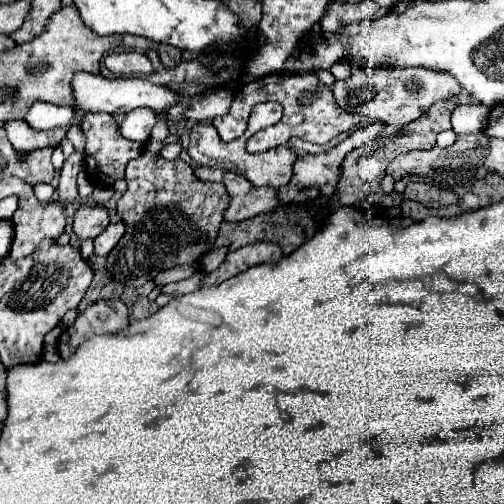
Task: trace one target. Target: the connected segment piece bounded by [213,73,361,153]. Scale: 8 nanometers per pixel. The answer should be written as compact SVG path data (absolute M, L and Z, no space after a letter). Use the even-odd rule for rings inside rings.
M271 73L271 75L265 75L257 81L251 81L247 83L235 97L233 97L233 103L231 103L231 109L227 115L223 117L215 117L213 119L213 125L217 127L219 135L223 141L233 141L237 137L243 135L245 127L247 127L247 119L251 115L251 109L257 105L257 103L263 103L263 101L277 101L283 105L283 119L281 123L273 125L273 127L267 127L259 133L255 133L249 141L249 151L251 153L261 153L261 151L267 151L267 149L273 149L273 147L279 147L279 145L285 145L291 137L301 137L305 141L311 141L311 143L327 143L331 141L333 137L337 137L339 133L355 127L361 117L357 115L349 115L345 113L343 109L339 109L339 105L335 103L333 99L333 93L327 85L323 85L315 75L283 75L283 73ZM295 113L301 113L303 115L303 121L293 125L289 121L291 115Z

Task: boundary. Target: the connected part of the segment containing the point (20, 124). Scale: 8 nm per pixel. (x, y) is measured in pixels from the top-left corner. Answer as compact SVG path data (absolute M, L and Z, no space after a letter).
M5 121L5 131L15 149L35 151L55 147L63 139L63 131L35 131L25 121Z

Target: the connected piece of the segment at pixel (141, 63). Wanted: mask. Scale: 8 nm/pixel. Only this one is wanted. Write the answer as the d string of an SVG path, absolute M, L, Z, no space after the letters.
M121 51L121 53L111 53L105 59L105 65L113 73L155 73L151 61L147 55L135 53L135 51Z

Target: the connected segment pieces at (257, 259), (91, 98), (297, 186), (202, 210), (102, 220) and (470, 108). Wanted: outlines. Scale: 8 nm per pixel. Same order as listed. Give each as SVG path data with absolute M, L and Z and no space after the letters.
M253 243L253 245L245 245L237 251L231 251L225 261L221 263L219 269L211 271L211 273L203 273L201 277L201 287L209 287L209 285L217 285L217 283L223 283L225 279L241 273L241 271L247 271L255 265L261 265L261 263L275 263L283 257L279 245L275 243Z
M75 73L71 81L73 89L73 101L75 101L75 111L101 111L101 113L123 113L126 114L135 107L149 107L159 113L167 111L175 103L179 103L179 93L171 91L167 87L159 87L147 79L141 77L121 77L121 79L105 79L101 75L91 75L91 73Z
M367 125L363 129L357 129L353 135L349 135L345 141L341 141L339 145L331 147L329 151L325 153L319 153L319 155L303 155L295 161L295 167L293 167L293 177L291 177L291 183L278 190L278 197L280 204L303 204L307 201L314 200L319 195L333 195L335 191L335 185L339 181L339 165L343 161L343 157L359 147L359 145L365 145L369 139L373 139L379 131L383 129L383 125Z
M141 153L127 165L127 191L117 201L117 215L127 231L107 255L107 271L113 281L143 287L147 281L175 265L193 265L215 243L223 213L231 197L221 183L203 183L185 161L167 161L159 155Z
M81 205L75 213L73 233L77 235L79 241L87 241L87 239L95 239L97 235L101 235L107 225L109 225L109 215L105 207Z
M457 105L451 115L451 125L457 135L479 133L485 129L489 109L485 105Z

